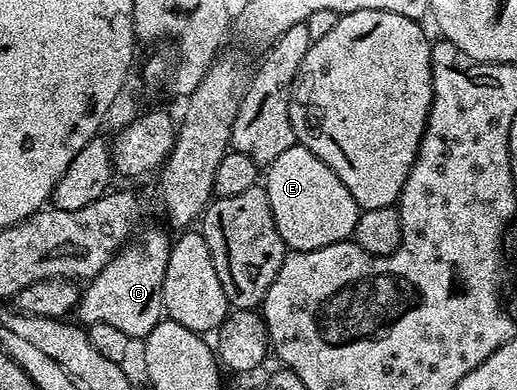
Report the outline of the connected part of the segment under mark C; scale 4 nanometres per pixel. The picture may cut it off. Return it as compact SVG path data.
M142 229L131 240L121 245L119 251L110 259L110 263L106 263L106 267L102 267L102 271L98 271L98 275L83 286L80 303L74 313L75 316L81 317L79 320L85 326L94 323L110 323L110 327L118 327L118 331L122 331L122 335L130 339L136 339L136 337L143 339L150 335L150 331L154 331L154 327L165 316L162 283L166 279L166 263L170 259L172 241L160 229Z

